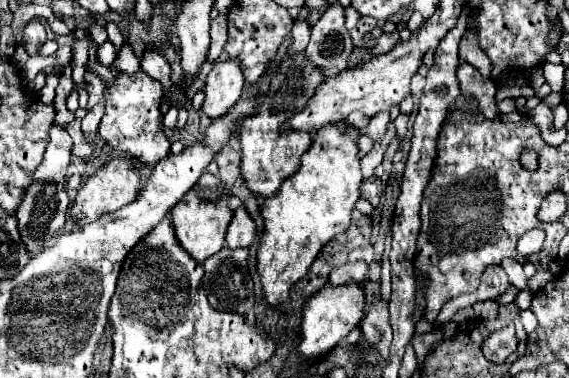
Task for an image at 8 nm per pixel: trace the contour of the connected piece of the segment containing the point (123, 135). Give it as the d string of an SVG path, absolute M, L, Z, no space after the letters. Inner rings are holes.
M86 71L84 75L88 105L86 111L92 111L98 103L104 103L104 117L100 121L100 137L112 145L114 149L130 153L140 163L156 163L168 155L170 141L162 131L162 113L160 113L160 99L162 99L162 85L160 81L152 79L144 71L136 73L118 73L112 85L96 75L94 71Z

